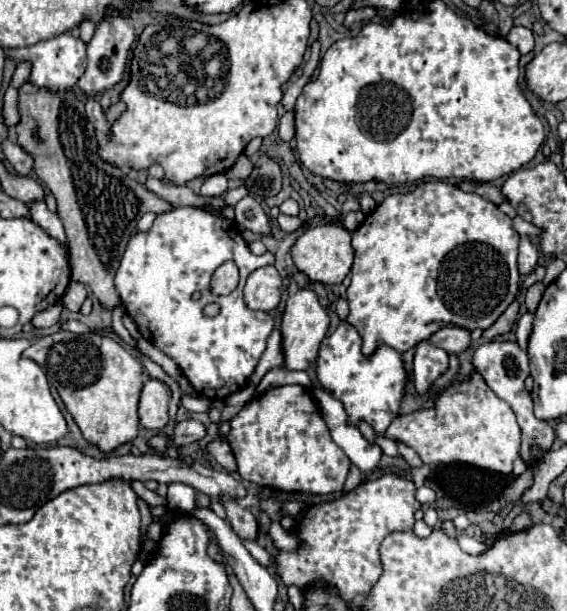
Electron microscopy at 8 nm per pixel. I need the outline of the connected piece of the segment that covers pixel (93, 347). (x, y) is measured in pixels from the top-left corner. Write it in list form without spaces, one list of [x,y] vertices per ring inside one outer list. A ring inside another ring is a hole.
[[[56,331],[52,335],[36,339],[22,353],[22,357],[30,357],[42,367],[42,371],[46,371],[48,381],[56,387],[58,395],[62,397],[66,409],[72,413],[86,441],[98,445],[102,451],[112,451],[120,447],[122,443],[134,441],[134,437],[138,435],[138,413],[136,413],[138,397],[144,385],[142,383],[142,363],[136,357],[132,357],[118,341],[106,335],[100,335],[100,333],[74,335],[68,331]]]

